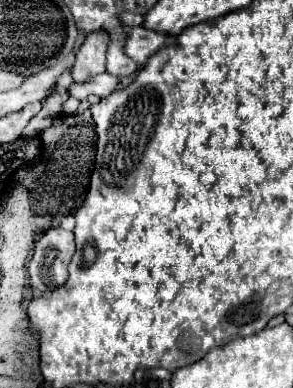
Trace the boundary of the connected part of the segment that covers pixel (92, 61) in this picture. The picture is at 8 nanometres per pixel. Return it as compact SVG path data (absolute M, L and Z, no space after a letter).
M105 32L87 34L83 46L77 52L75 66L71 70L73 82L87 82L89 78L105 72L105 52L109 36Z

